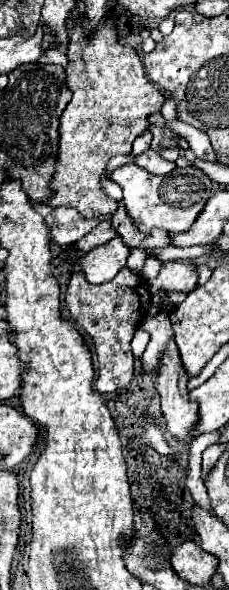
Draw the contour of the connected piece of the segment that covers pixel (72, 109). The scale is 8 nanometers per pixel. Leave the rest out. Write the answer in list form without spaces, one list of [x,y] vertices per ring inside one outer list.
[[[104,18],[92,38],[72,30],[68,44],[66,80],[72,100],[60,116],[58,168],[50,180],[52,198],[44,204],[50,208],[72,206],[84,218],[116,212],[116,200],[108,198],[100,186],[104,168],[112,156],[132,152],[134,138],[150,128],[148,116],[158,112],[164,102],[164,94],[146,78],[138,54],[118,44],[114,22],[114,18]]]

